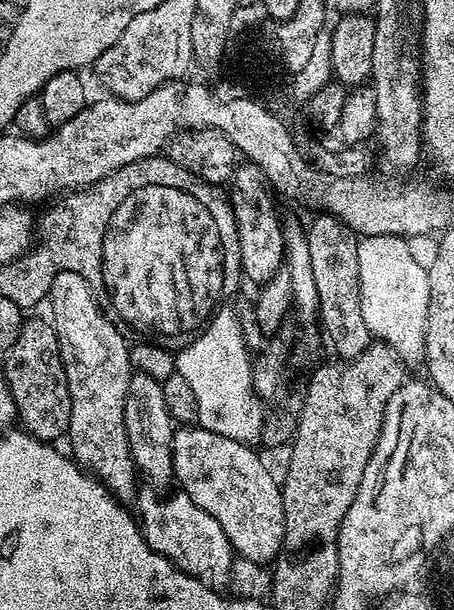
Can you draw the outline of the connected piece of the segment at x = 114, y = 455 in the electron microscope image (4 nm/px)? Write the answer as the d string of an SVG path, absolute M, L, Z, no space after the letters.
M73 271L56 275L51 284L50 301L49 321L55 327L59 358L65 367L71 400L67 428L70 452L74 460L100 481L116 501L134 502L137 497L137 470L125 435L125 399L133 372L129 341L119 334L120 326L103 314L106 313L104 306L97 303L89 283L85 283L81 275Z

